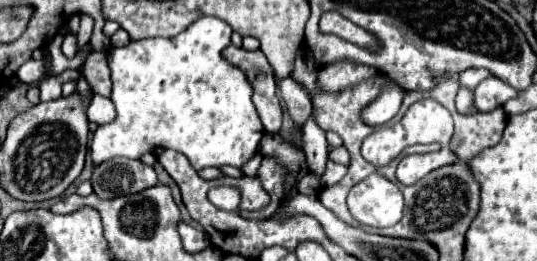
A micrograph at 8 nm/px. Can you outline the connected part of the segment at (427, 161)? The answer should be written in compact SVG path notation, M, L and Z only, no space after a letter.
M441 148L433 154L411 154L403 156L397 166L397 180L401 184L415 184L425 174L429 174L435 168L441 168L445 164L455 162L455 154L451 154L447 148Z

